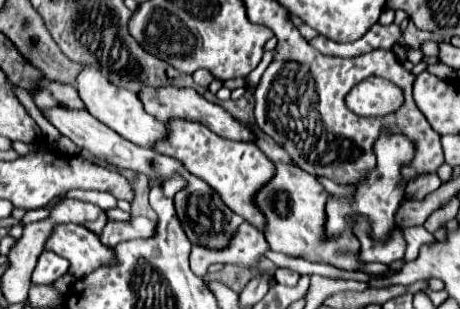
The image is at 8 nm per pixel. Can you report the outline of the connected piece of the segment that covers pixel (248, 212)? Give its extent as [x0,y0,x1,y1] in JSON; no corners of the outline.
[154,120,274,230]

